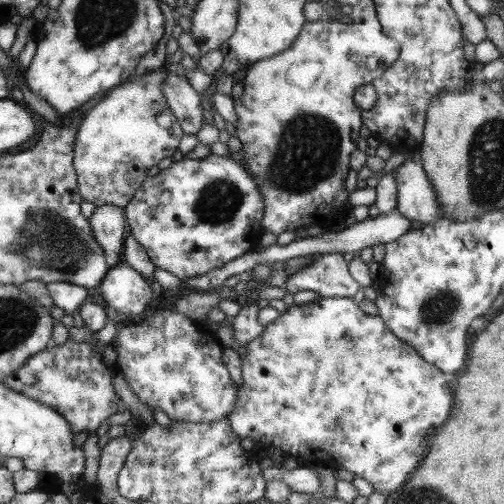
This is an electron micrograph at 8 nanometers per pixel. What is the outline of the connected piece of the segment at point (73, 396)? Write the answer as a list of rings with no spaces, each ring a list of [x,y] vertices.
[[[71,339],[66,344],[35,354],[27,364],[7,376],[4,382],[17,392],[62,413],[75,434],[81,431],[95,434],[107,418],[123,407],[113,386],[113,368],[106,366],[102,356],[93,352],[88,343]]]

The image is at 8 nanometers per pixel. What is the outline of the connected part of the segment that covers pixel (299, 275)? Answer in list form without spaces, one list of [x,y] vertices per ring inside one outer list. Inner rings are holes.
[[[339,252],[313,257],[311,264],[288,276],[284,284],[289,295],[299,290],[311,290],[321,298],[351,299],[359,289],[357,282],[349,275],[348,263]]]

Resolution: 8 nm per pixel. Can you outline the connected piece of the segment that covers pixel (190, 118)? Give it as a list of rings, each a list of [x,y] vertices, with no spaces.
[[[167,72],[163,93],[171,112],[182,124],[183,132],[195,135],[203,125],[204,110],[201,108],[199,93],[195,92],[186,79],[185,76]]]

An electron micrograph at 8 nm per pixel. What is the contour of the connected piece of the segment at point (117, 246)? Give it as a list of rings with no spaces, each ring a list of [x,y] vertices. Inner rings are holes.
[[[117,206],[96,207],[89,218],[95,239],[108,258],[123,254],[129,236],[126,210]]]

